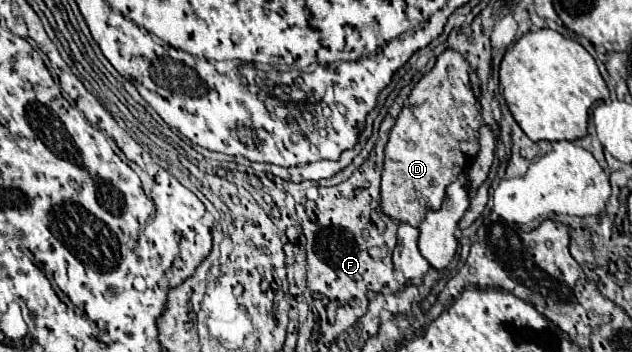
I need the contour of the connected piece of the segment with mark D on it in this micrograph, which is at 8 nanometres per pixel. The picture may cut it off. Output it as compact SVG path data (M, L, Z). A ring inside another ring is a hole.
M446 50L436 58L434 68L420 78L420 82L412 88L408 100L404 102L402 112L396 118L396 124L390 132L388 144L384 148L384 170L382 170L382 212L396 220L396 222L408 222L420 226L424 220L424 212L432 212L440 208L444 200L444 192L456 176L460 176L460 166L452 162L452 150L460 150L466 156L466 164L476 158L476 152L480 150L480 108L476 108L476 92L472 92L470 84L470 66L464 60L462 54L456 50Z

